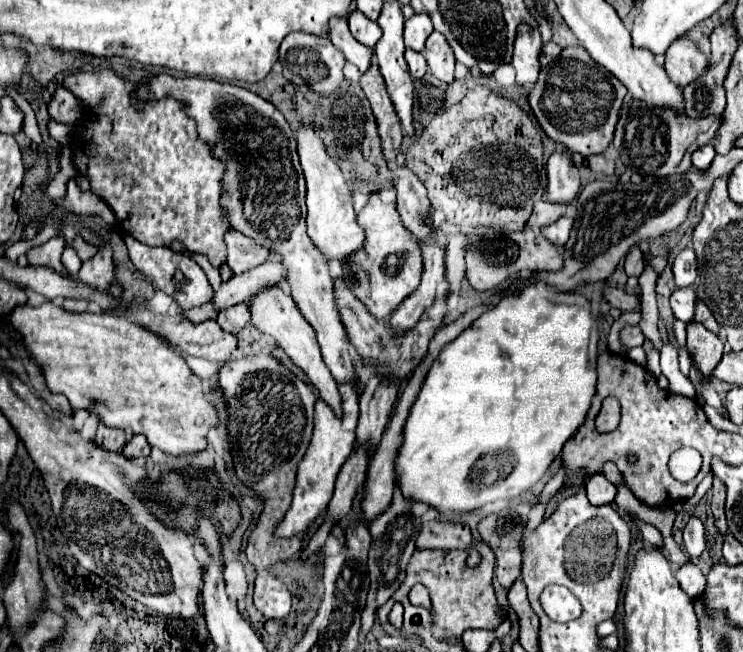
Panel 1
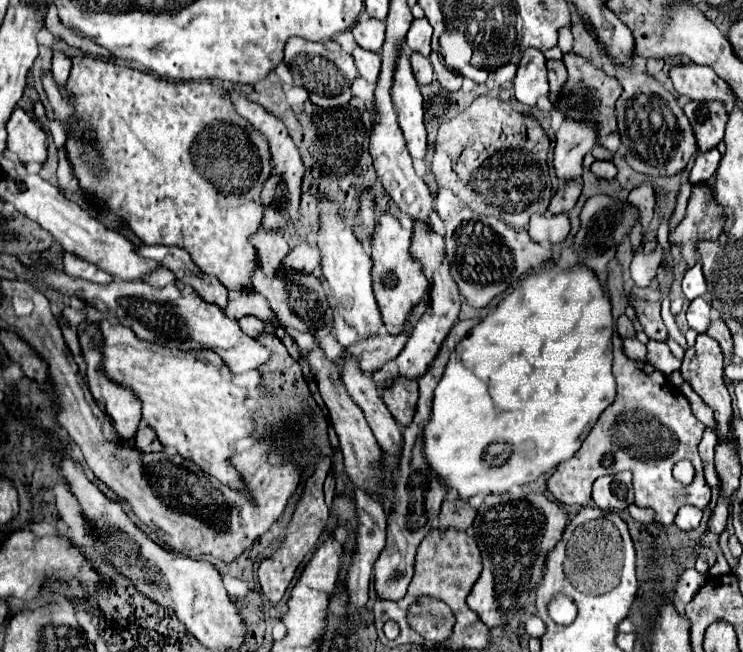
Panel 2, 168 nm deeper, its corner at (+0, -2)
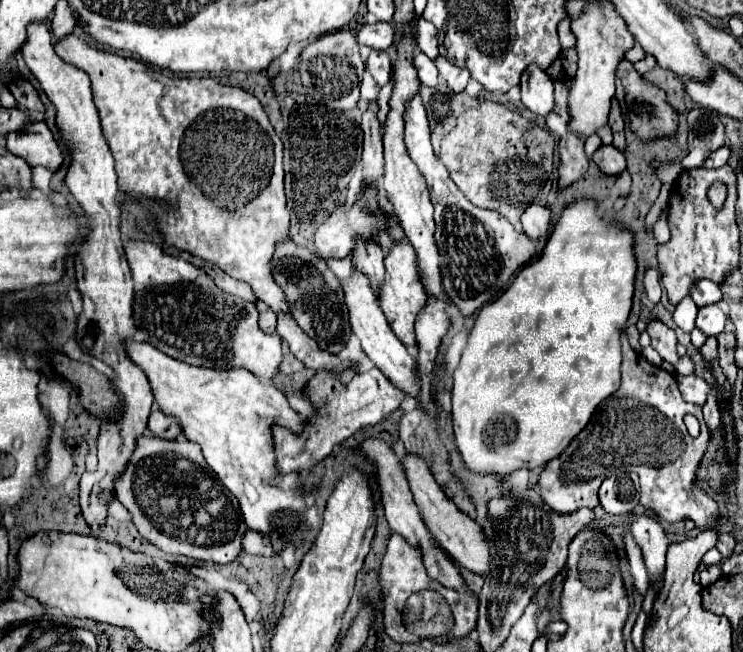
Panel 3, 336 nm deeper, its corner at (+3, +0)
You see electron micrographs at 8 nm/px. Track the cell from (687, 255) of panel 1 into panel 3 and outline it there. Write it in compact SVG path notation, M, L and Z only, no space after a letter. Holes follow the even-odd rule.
M699 279L697 283L693 283L693 287L689 289L689 297L701 307L701 305L709 305L709 303L717 303L721 299L721 289L719 285L715 285L709 279Z

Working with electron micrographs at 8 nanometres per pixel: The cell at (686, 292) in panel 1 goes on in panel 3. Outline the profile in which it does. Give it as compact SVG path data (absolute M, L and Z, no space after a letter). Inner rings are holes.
M717 305L699 307L695 327L711 337L711 335L719 335L725 329L725 321L727 321L727 315Z

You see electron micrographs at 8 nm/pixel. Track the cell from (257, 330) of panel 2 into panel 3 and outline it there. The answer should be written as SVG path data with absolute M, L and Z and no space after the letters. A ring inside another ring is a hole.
M255 301L255 307L259 311L259 327L261 327L261 331L271 335L275 331L275 323L277 323L275 311L271 311L263 301Z

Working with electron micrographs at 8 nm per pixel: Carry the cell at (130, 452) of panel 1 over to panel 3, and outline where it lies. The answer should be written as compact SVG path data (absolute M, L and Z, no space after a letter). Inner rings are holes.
M153 411L149 415L149 423L147 429L155 435L155 437L163 437L163 439L177 439L181 435L179 423L173 417L167 417L161 411Z

